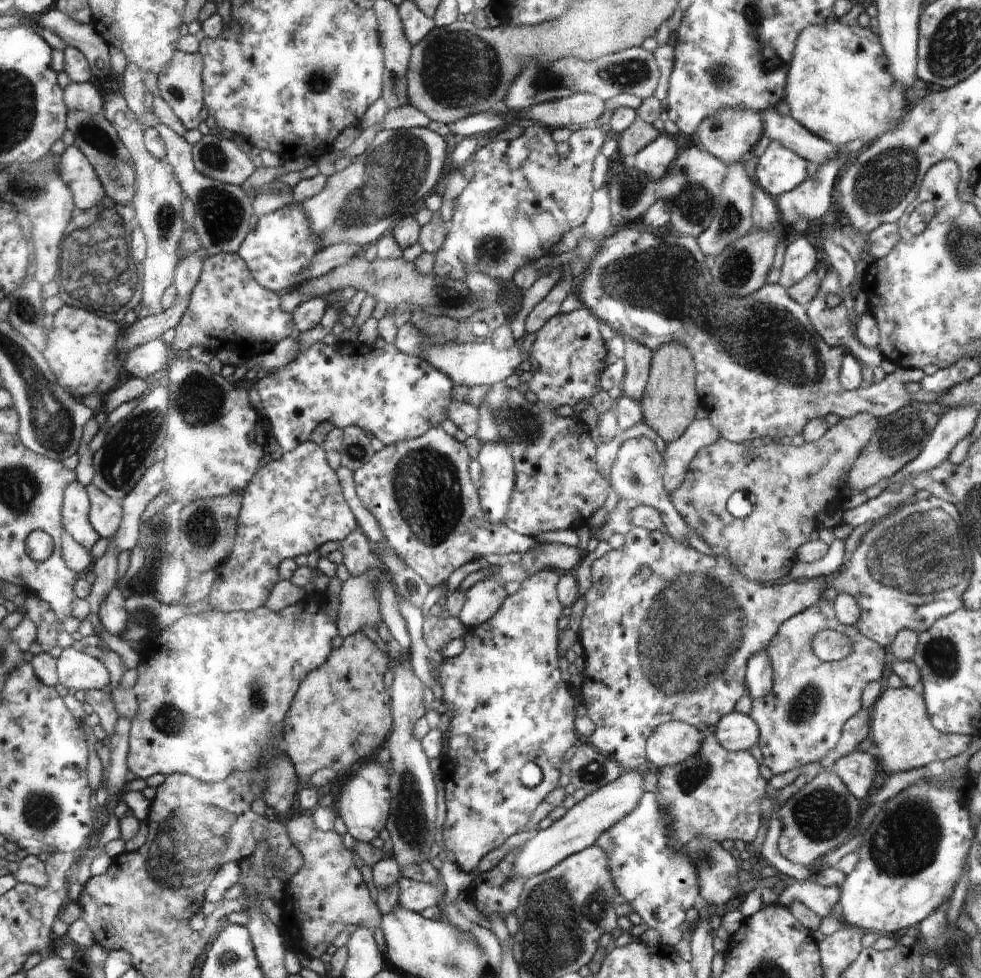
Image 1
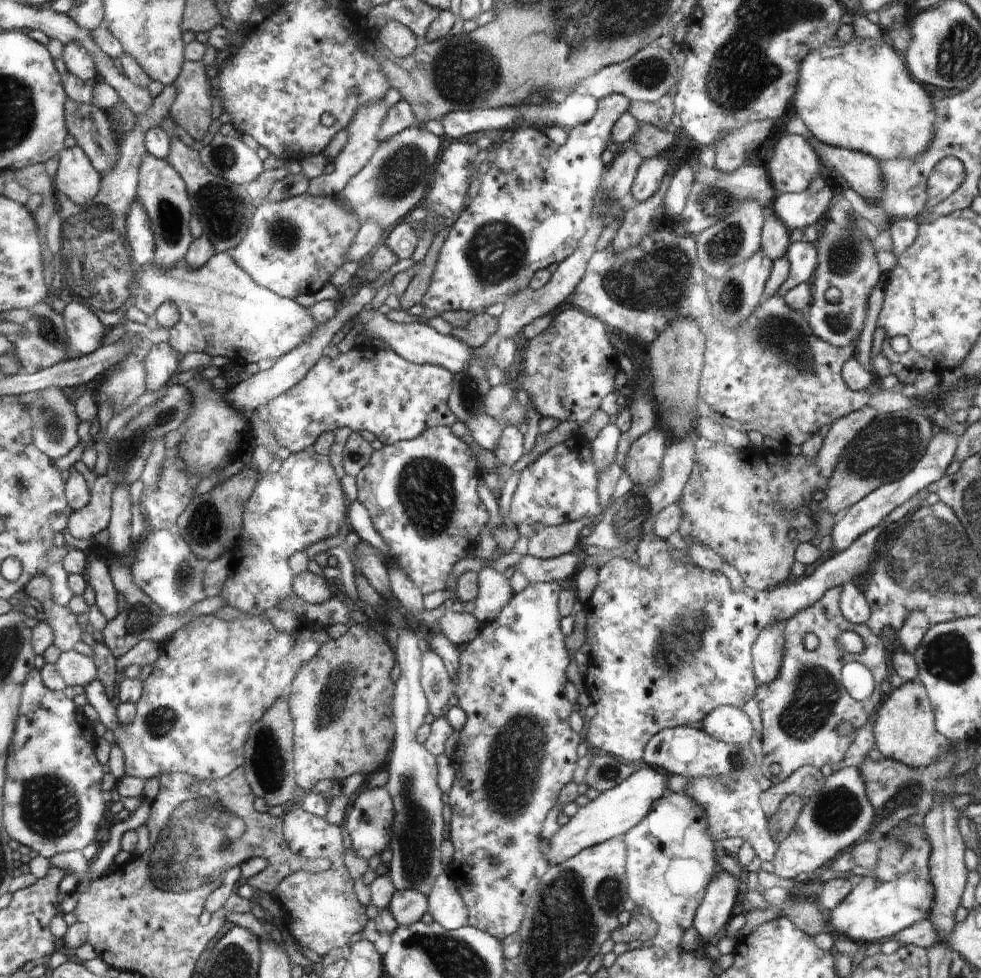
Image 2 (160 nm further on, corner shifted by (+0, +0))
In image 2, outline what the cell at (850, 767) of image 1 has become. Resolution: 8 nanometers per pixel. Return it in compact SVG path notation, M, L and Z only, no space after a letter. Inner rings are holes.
M886 757L879 762L866 759L859 769L865 778L868 800L876 810L884 808L892 797L899 800L904 788L919 782L918 770Z

